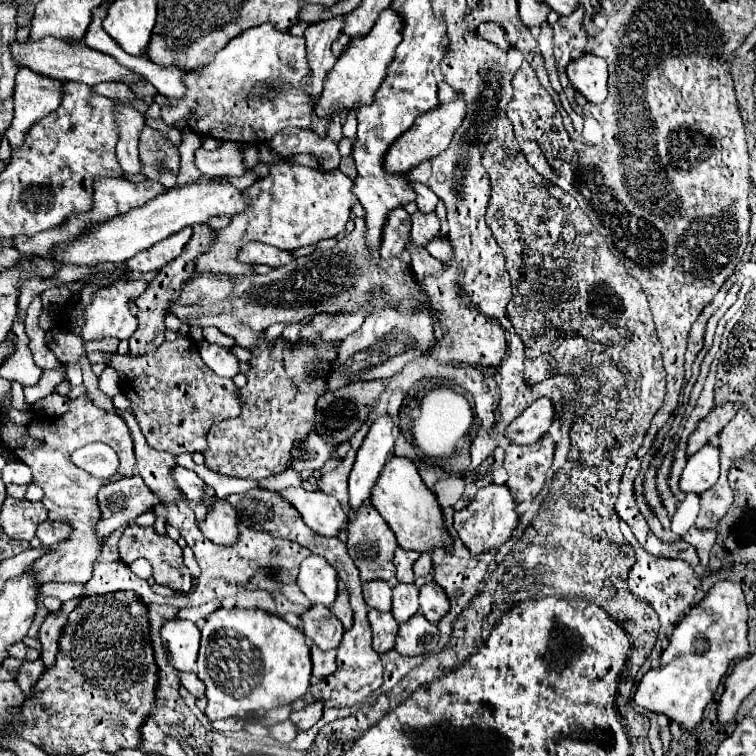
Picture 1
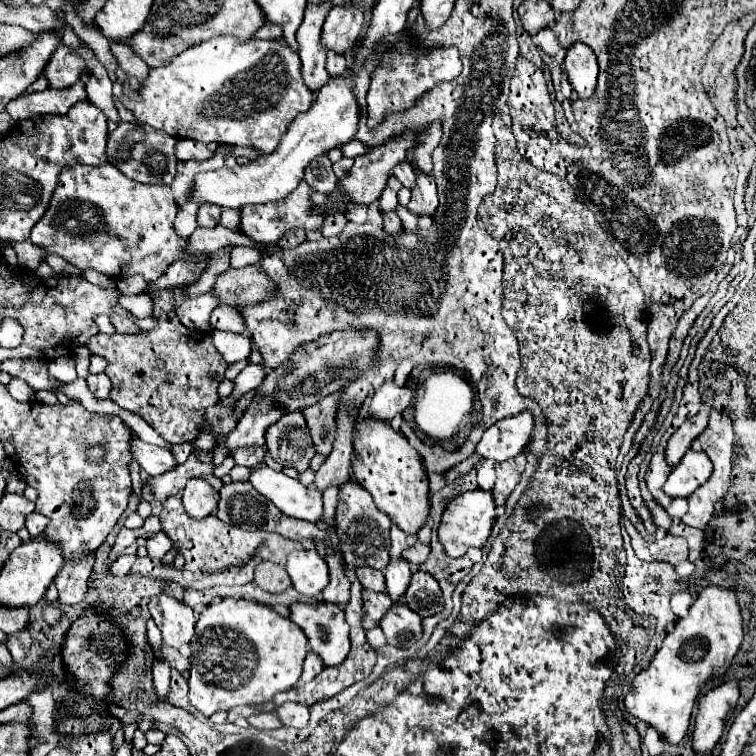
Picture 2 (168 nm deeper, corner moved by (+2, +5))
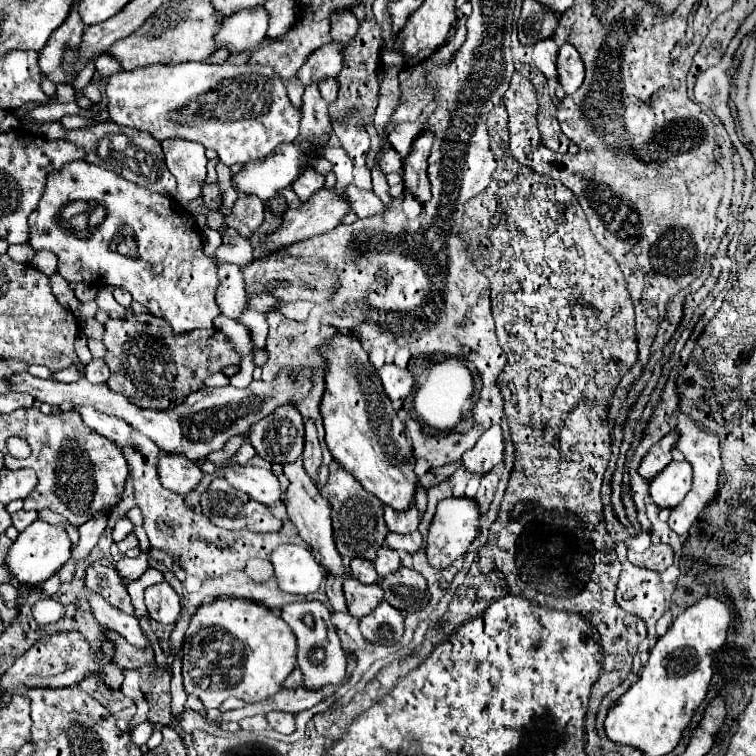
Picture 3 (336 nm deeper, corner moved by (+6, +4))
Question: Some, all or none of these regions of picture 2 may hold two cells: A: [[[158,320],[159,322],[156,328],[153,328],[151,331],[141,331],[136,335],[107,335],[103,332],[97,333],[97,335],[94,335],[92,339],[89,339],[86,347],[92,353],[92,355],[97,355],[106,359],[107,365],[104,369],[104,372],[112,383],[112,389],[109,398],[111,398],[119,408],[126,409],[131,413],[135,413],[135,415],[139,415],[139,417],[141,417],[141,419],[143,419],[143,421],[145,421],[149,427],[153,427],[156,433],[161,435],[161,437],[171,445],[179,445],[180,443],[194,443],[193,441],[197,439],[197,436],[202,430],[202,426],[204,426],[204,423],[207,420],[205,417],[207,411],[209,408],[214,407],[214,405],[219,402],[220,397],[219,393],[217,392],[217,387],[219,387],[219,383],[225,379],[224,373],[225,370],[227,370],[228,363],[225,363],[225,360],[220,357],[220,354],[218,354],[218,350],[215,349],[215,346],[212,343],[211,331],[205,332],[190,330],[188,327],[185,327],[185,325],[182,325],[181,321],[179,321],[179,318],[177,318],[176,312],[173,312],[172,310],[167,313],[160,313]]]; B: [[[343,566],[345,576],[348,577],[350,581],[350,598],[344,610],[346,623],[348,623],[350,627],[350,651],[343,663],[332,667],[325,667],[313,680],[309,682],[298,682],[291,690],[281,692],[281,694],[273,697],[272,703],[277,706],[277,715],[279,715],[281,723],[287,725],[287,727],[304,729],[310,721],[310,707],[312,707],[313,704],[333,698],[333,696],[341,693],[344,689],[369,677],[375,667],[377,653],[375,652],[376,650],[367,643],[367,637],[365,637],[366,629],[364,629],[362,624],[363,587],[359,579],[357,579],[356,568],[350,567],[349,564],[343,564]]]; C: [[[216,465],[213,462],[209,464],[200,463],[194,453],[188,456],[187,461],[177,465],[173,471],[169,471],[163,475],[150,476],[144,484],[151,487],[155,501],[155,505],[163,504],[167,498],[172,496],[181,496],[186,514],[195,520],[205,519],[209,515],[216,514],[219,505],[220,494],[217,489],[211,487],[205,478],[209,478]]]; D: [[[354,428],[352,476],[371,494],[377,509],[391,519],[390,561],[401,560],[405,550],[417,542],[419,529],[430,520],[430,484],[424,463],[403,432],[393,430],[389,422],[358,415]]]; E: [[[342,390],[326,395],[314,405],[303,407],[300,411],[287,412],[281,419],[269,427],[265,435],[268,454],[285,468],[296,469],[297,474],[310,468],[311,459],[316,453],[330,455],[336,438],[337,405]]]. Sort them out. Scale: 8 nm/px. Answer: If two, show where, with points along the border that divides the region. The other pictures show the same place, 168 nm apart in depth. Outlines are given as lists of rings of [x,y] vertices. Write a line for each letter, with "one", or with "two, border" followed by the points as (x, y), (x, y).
A: one
B: two, border (277, 707), (283, 702), (294, 701), (305, 704), (309, 708)
C: two, border (205, 477), (196, 476), (190, 478), (182, 488), (181, 495)
D: two, border (392, 524), (396, 524), (407, 534), (416, 536)
E: two, border (301, 412), (309, 432), (316, 452)

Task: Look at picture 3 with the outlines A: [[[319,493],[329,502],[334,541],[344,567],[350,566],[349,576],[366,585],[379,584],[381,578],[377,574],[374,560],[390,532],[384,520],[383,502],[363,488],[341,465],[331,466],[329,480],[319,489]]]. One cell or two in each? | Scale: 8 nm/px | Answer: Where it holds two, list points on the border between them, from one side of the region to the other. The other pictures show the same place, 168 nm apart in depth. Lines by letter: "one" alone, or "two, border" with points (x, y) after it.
A: two, border (373, 561), (355, 556), (349, 562), (350, 565)

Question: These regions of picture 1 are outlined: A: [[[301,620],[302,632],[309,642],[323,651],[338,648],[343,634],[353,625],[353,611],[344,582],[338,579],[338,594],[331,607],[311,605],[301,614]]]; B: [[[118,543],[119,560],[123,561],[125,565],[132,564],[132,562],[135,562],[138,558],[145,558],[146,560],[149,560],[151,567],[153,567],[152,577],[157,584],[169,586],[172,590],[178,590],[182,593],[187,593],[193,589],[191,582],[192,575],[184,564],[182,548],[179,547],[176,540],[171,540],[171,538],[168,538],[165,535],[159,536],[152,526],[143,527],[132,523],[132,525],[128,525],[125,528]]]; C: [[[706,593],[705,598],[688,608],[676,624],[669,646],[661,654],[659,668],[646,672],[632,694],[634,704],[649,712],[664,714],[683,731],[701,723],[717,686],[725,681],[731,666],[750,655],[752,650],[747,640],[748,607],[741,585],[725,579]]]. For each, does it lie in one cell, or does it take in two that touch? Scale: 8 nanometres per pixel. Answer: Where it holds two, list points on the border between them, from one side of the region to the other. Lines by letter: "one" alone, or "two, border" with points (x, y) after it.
A: two, border (329, 607), (328, 609), (340, 621), (345, 630)
B: one
C: one

